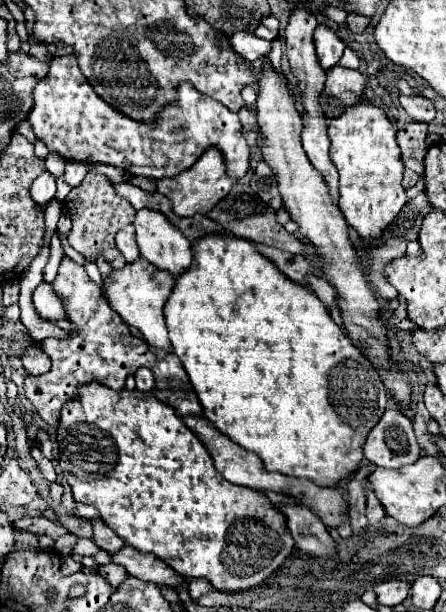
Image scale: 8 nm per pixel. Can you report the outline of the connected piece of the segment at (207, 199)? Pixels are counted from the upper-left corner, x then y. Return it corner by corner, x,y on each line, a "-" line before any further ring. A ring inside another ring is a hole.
209,148
187,172
175,176
175,178
161,178
157,180
157,190
165,194
171,204
173,212
177,216
195,216
195,214
205,214
209,212
219,200
223,200
229,190
233,188
237,180
229,178
225,172
225,160
217,148

